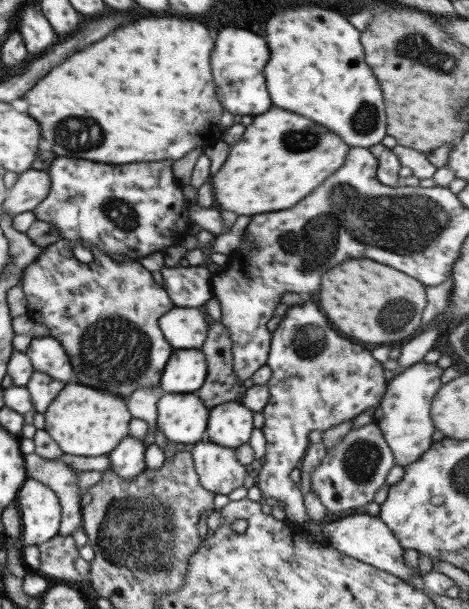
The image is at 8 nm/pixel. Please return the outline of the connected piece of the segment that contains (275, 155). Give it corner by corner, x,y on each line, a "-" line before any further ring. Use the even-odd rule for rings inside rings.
270,106
264,113
253,116
252,121
244,128
238,143
230,147
228,157
222,163
222,169
210,176
216,205
218,209
226,209
236,215
256,215
266,211
288,209
341,167
349,148
341,137
329,132
322,125
314,125
314,121
306,117

